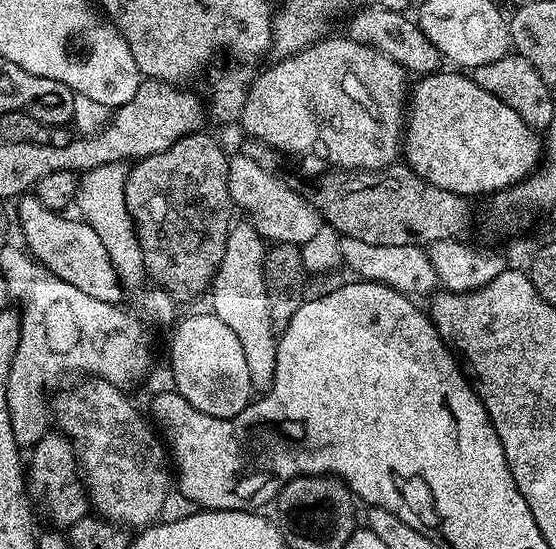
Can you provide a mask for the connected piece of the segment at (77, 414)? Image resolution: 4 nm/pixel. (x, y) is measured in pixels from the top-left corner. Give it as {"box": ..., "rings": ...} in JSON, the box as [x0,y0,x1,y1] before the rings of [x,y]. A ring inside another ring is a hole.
{"box":[55,378,173,528],"rings":[[[100,378],[80,382],[80,386],[56,396],[55,422],[58,433],[74,445],[90,509],[124,528],[146,528],[160,517],[162,504],[173,490],[168,451],[152,423],[139,415],[120,387]]]}

